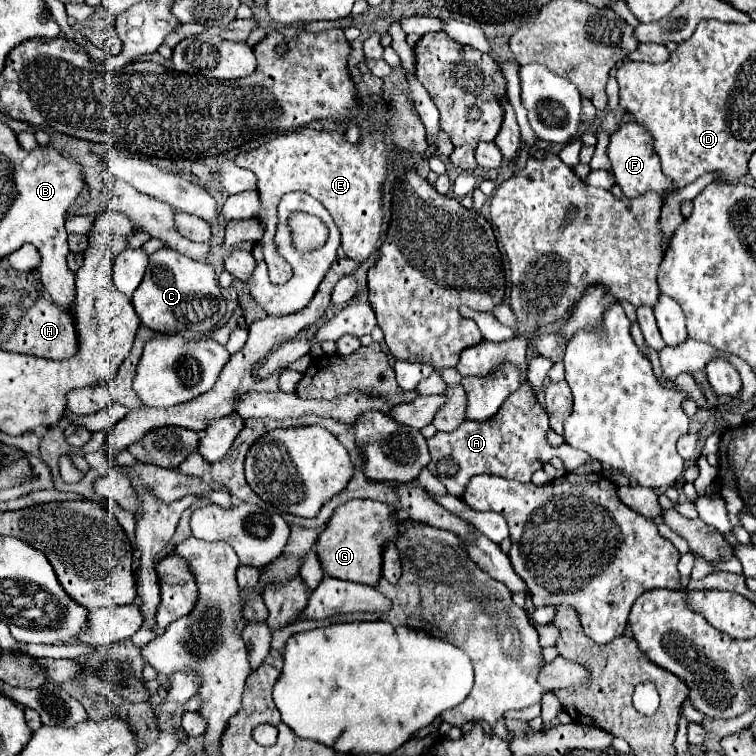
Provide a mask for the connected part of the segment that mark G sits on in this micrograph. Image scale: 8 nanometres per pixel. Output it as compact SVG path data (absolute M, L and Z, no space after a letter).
M350 500L338 506L316 540L316 554L322 570L332 578L376 586L382 576L382 546L396 540L398 528L400 522L392 518L388 504L374 500Z

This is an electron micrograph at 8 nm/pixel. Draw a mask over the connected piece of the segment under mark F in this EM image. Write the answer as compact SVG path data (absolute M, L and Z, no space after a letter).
M628 122L628 124L620 126L610 136L608 158L612 162L612 172L614 172L616 184L622 188L624 196L636 198L636 196L640 196L646 190L654 190L662 198L666 198L666 194L672 192L672 182L662 174L662 170L660 170L660 158L654 154L652 136L638 122Z

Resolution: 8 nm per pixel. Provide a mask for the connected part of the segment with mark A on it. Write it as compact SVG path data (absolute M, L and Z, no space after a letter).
M524 382L510 398L500 406L494 418L488 418L488 422L472 422L466 420L458 430L454 432L436 432L428 440L430 448L430 472L446 486L448 494L462 496L470 478L476 474L496 474L502 478L512 478L518 482L530 482L530 476L540 470L550 458L558 456L564 462L566 472L576 470L586 460L590 460L588 454L562 444L560 448L552 448L546 442L546 434L550 430L548 414L538 402L538 396L532 394L532 388L528 382Z

